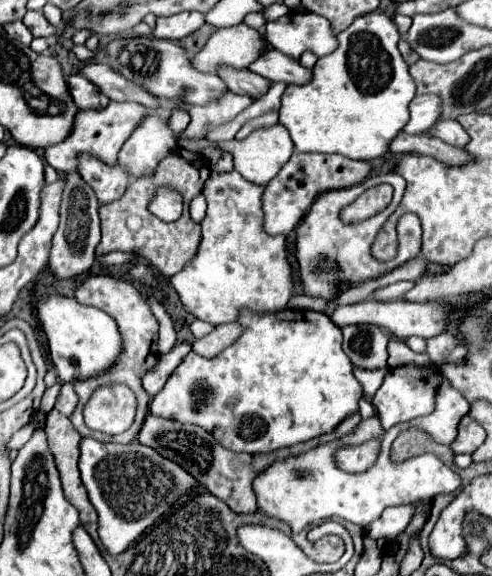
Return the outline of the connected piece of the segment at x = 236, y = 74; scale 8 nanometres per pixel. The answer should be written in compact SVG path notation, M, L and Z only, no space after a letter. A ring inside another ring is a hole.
M221 65L215 71L215 75L219 75L219 79L225 81L227 89L239 95L255 95L259 99L269 89L269 81L265 81L261 75L255 75L247 69L235 69L229 65Z

